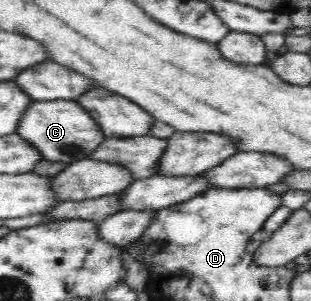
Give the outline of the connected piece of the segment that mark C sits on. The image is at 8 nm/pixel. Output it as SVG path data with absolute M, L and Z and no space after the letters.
M35 100L16 132L33 142L42 151L45 160L62 161L69 165L94 156L107 139L93 114L74 100Z

